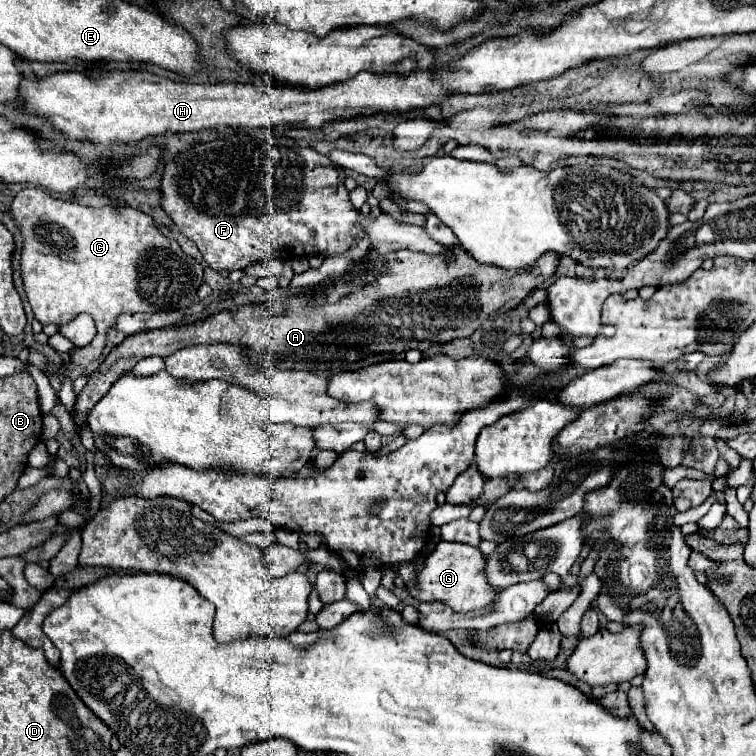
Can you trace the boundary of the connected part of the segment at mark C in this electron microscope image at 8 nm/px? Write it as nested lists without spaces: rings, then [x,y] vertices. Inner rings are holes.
[[[23,188],[13,204],[11,204],[11,214],[15,218],[15,222],[21,226],[21,232],[25,236],[25,246],[23,246],[23,254],[21,254],[21,274],[23,274],[23,284],[25,284],[25,292],[27,292],[27,300],[35,312],[35,318],[39,322],[57,322],[57,324],[65,324],[65,322],[71,322],[77,314],[81,312],[87,312],[93,316],[95,324],[97,324],[97,338],[95,342],[91,342],[91,346],[85,346],[85,348],[77,348],[77,358],[71,358],[73,364],[77,366],[87,366],[91,362],[95,362],[103,348],[105,348],[105,334],[107,330],[111,330],[117,322],[117,316],[123,314],[123,312],[163,312],[163,310],[181,310],[181,308],[187,308],[193,304],[195,296],[197,296],[197,290],[203,282],[203,268],[197,260],[193,260],[191,256],[187,256],[181,246],[163,236],[159,232],[159,228],[155,226],[153,218],[135,210],[135,208],[129,208],[129,206],[103,206],[103,208],[89,208],[89,206],[81,206],[81,204],[75,204],[75,202],[63,202],[63,200],[57,200],[53,196],[49,196],[45,190],[41,188]]]

